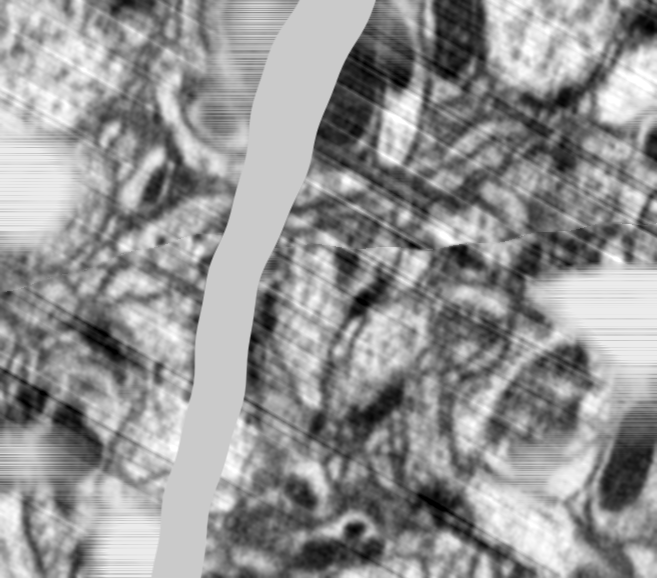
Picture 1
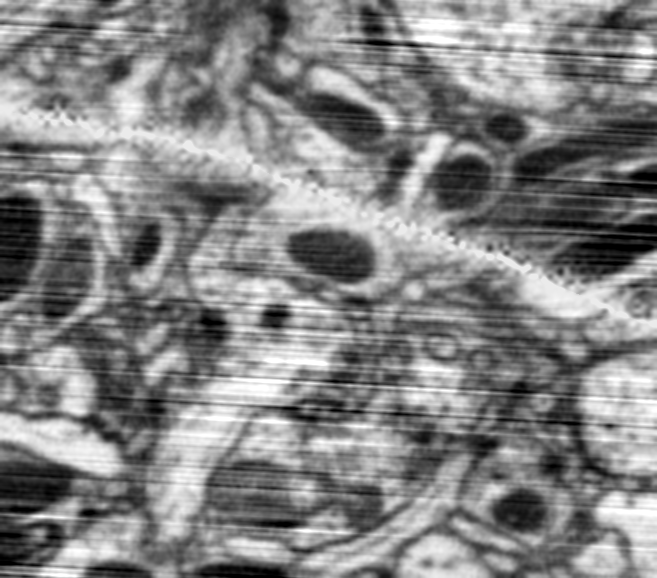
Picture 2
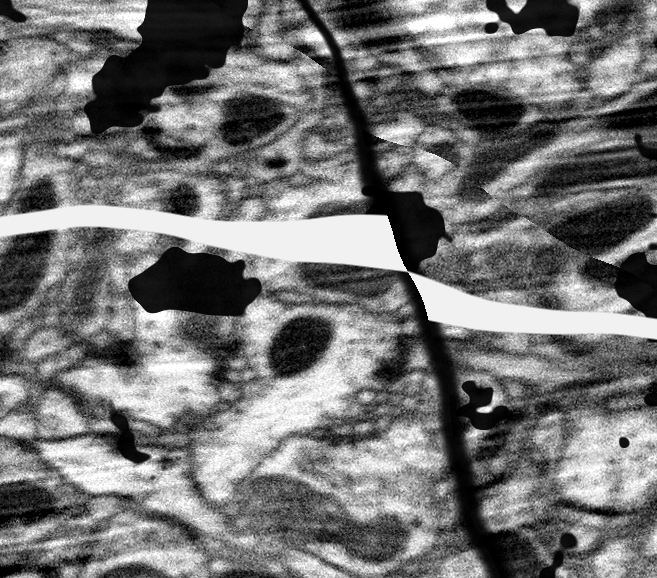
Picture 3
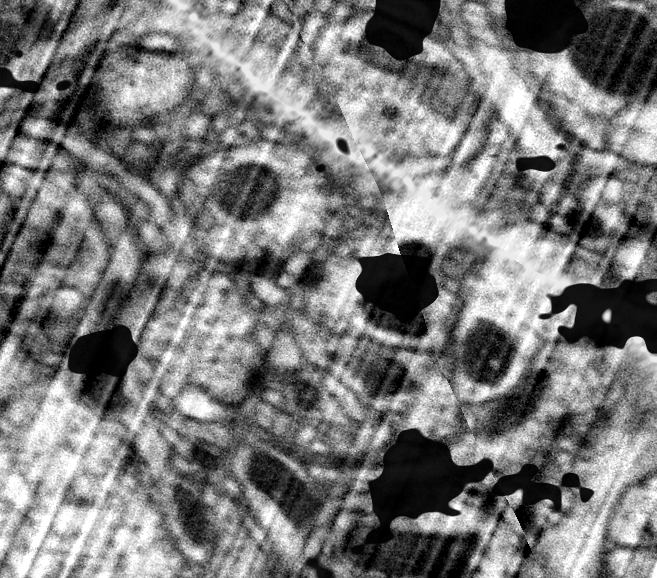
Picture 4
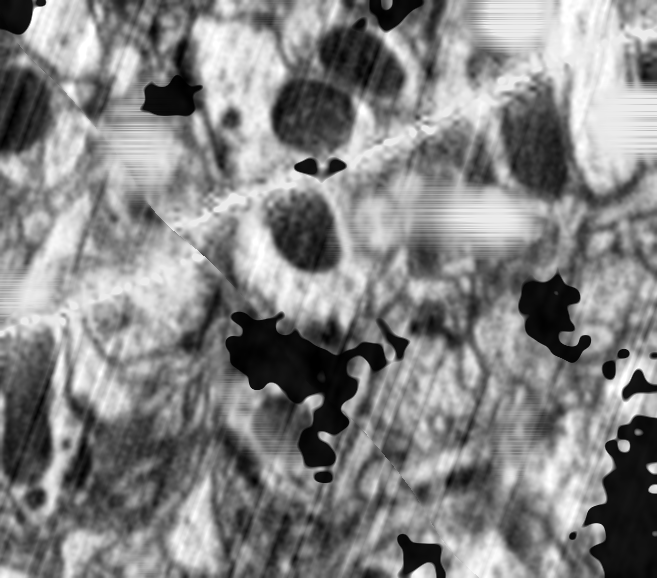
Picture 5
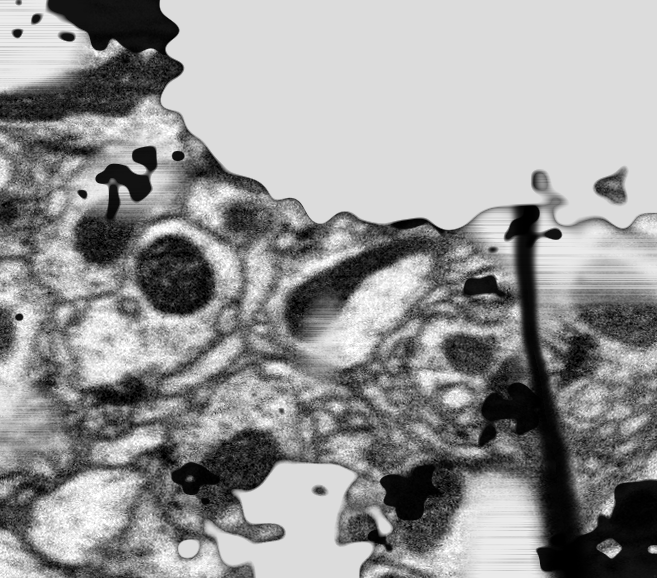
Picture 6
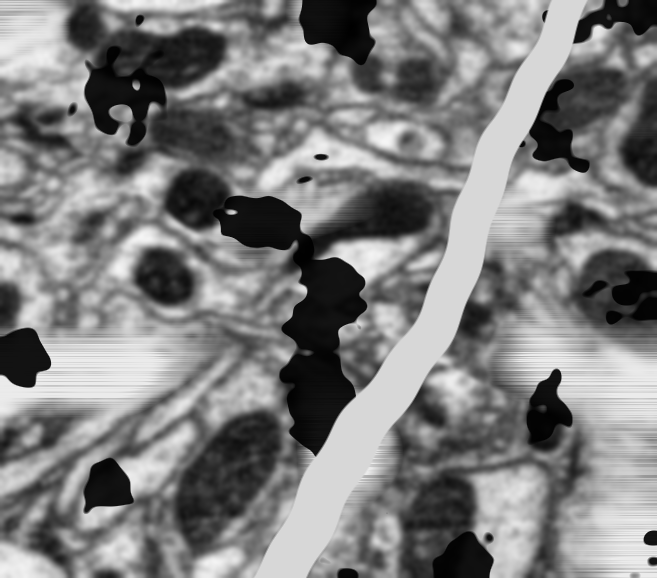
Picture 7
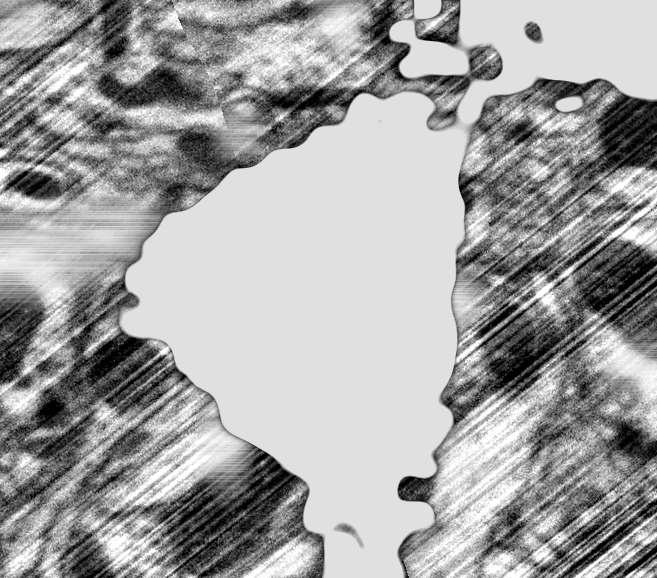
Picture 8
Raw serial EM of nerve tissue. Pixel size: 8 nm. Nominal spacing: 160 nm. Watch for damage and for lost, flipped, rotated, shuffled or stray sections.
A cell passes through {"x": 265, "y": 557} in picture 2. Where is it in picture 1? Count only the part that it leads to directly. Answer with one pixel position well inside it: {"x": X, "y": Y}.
{"x": 569, "y": 475}

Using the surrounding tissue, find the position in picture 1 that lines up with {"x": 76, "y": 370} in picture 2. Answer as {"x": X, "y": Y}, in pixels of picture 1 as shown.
{"x": 372, "y": 570}

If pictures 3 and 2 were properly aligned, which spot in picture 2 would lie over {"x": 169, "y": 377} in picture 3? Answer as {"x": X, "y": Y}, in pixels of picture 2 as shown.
{"x": 153, "y": 351}

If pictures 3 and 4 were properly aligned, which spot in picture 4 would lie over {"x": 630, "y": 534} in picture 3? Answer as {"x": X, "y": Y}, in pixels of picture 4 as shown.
{"x": 123, "y": 19}

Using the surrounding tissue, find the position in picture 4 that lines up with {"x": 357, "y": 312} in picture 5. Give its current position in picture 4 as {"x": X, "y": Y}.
{"x": 296, "y": 321}

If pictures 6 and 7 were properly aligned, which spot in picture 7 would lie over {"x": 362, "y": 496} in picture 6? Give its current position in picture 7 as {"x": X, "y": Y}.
{"x": 377, "y": 519}

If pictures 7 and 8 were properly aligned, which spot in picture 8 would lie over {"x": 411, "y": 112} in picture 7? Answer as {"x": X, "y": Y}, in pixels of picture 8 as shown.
{"x": 443, "y": 113}

